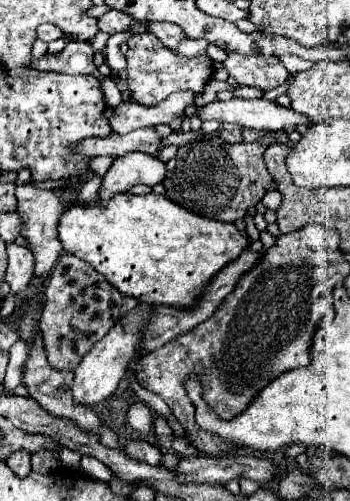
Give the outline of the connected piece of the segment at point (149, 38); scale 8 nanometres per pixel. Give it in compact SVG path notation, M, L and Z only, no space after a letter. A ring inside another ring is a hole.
M142 32L134 34L128 40L128 88L132 92L132 100L138 104L152 106L172 92L180 90L192 90L192 92L202 92L206 82L212 76L212 60L208 56L194 56L194 58L184 58L166 48L154 34Z

